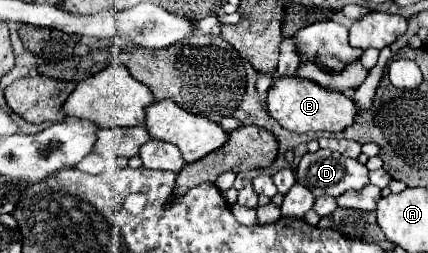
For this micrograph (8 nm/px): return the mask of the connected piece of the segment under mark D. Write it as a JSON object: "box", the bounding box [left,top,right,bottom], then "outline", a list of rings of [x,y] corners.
{"box":[296,149,368,197],"outline":[[[318,149],[316,153],[306,153],[300,159],[296,179],[300,185],[310,189],[314,197],[338,197],[344,191],[362,189],[368,183],[368,169],[366,165],[344,157],[338,151]]]}

